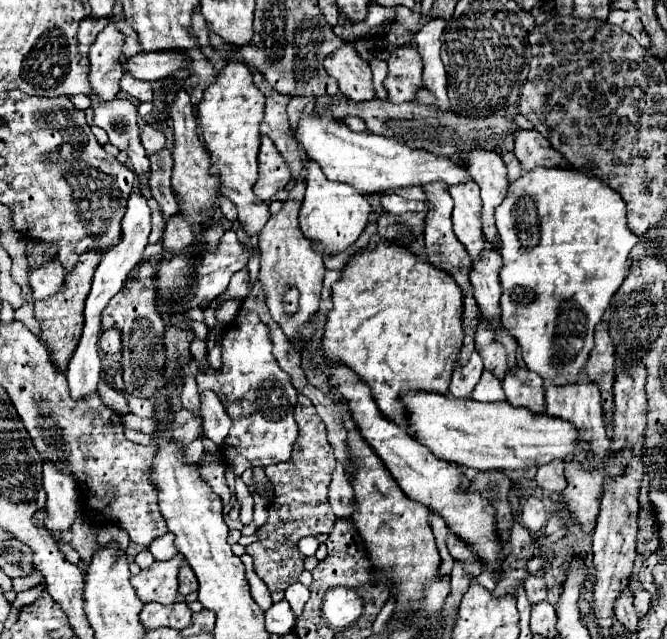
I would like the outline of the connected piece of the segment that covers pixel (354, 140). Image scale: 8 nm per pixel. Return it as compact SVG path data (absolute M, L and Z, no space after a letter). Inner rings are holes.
M306 115L300 119L294 137L300 141L306 155L322 167L324 175L330 181L342 181L352 187L358 187L358 191L362 191L364 195L408 185L426 185L432 181L444 181L448 185L454 185L470 179L464 165L454 167L448 157L436 157L428 151L406 147L394 139L386 139L370 131L354 133L346 127L344 121L318 119L318 115Z

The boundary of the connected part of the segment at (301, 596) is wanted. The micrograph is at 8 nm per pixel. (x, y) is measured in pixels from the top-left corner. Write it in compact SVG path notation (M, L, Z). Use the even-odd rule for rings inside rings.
M294 583L292 587L288 587L288 589L284 591L284 595L286 595L286 601L290 603L290 607L296 611L296 617L302 613L304 603L310 599L310 591L308 591L308 587L302 585L302 583Z

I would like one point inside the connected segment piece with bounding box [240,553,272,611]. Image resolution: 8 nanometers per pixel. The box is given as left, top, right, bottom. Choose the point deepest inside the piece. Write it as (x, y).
(260, 592)

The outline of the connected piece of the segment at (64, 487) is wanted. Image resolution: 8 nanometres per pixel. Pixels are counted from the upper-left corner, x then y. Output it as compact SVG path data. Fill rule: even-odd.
M44 461L44 491L48 495L46 529L70 529L80 513L80 493L76 487L76 479L70 473L62 473L52 461Z

